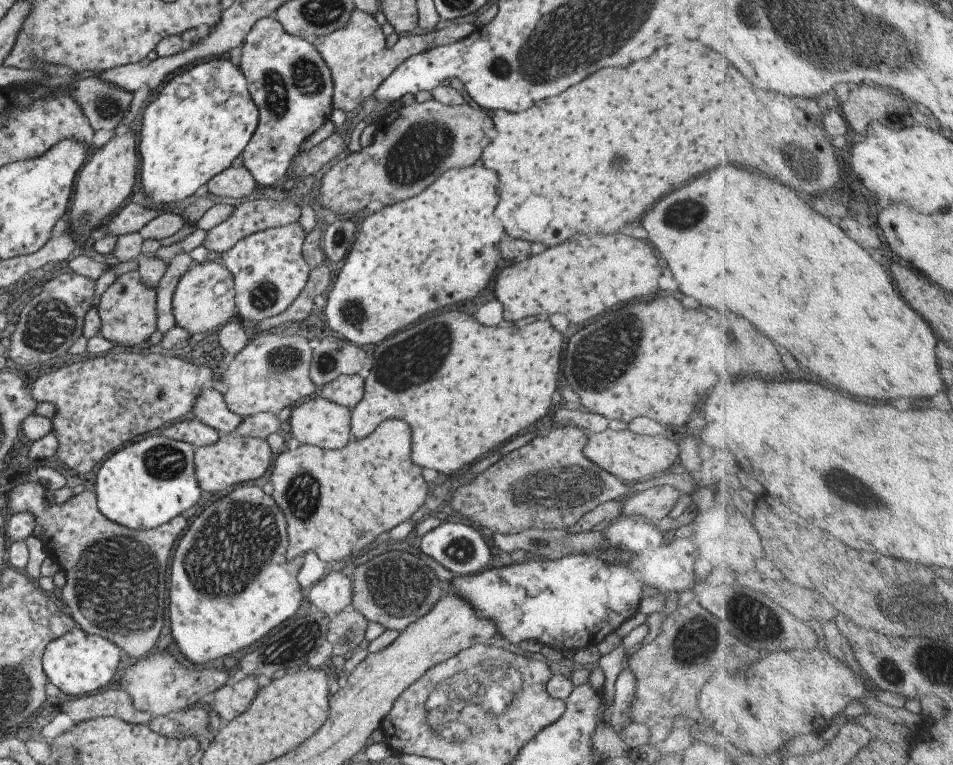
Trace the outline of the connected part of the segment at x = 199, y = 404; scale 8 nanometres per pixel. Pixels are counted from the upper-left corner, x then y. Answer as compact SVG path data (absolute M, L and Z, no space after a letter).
M203 388L198 393L190 411L193 413L194 419L211 426L220 434L233 435L233 430L242 420L241 417L227 410L222 394L211 388Z

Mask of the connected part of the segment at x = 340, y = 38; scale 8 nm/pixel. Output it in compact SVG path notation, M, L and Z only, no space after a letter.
M353 9L349 20L337 30L318 36L311 42L322 56L332 78L332 108L347 112L353 110L365 98L374 93L376 86L402 61L415 53L457 42L469 36L476 27L473 24L447 26L441 30L429 31L422 35L401 36L391 48L384 45L381 27L373 15Z

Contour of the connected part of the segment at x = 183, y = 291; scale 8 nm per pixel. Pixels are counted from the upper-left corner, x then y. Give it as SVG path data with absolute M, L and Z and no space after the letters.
M217 258L195 263L179 278L173 290L171 313L174 325L198 336L225 325L234 311L234 281L231 272Z

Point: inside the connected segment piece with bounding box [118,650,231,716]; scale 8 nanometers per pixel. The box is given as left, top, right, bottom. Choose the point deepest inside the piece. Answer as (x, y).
(157, 683)

